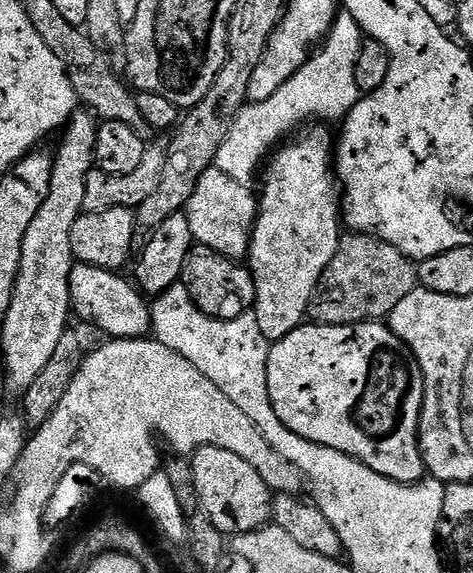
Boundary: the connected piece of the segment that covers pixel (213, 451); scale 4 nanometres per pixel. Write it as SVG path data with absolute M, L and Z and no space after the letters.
M201 446L190 458L194 468L194 484L199 509L205 510L207 521L225 536L235 536L261 530L272 522L273 491L268 489L266 480L258 476L242 456L226 452L226 448Z

